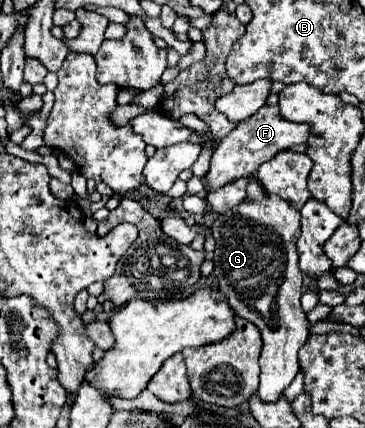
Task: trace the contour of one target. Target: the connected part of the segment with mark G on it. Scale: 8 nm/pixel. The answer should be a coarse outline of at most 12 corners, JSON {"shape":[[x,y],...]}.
{"shape":[[264,195],[216,217],[214,275],[262,333],[258,399],[294,381],[300,211]]}

